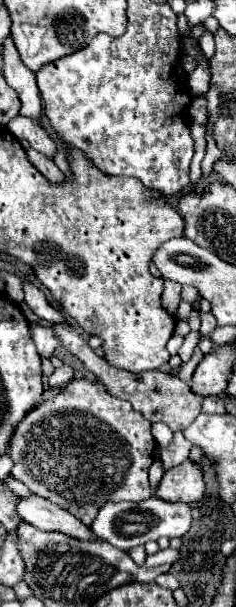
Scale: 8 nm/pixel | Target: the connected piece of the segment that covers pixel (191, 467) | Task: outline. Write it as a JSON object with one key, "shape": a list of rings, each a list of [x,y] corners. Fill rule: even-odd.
{"shape":[[[187,459],[181,465],[165,471],[155,495],[165,501],[195,503],[205,493],[203,469],[199,463]]]}

